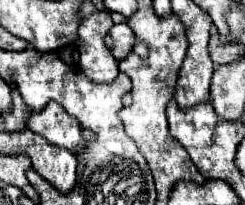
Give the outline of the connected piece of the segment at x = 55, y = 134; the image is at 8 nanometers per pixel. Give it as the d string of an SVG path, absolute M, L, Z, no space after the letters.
M48 102L44 110L32 112L26 124L32 132L46 138L52 146L66 148L70 152L76 152L84 140L78 120L66 114L66 110L58 102Z

